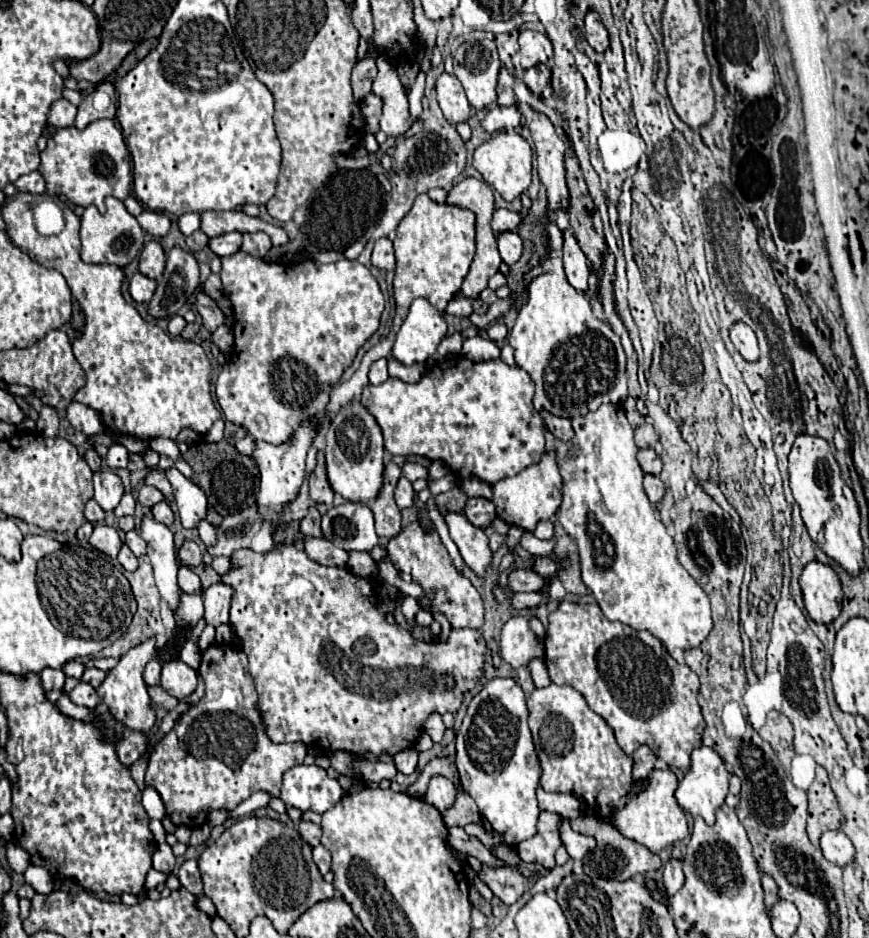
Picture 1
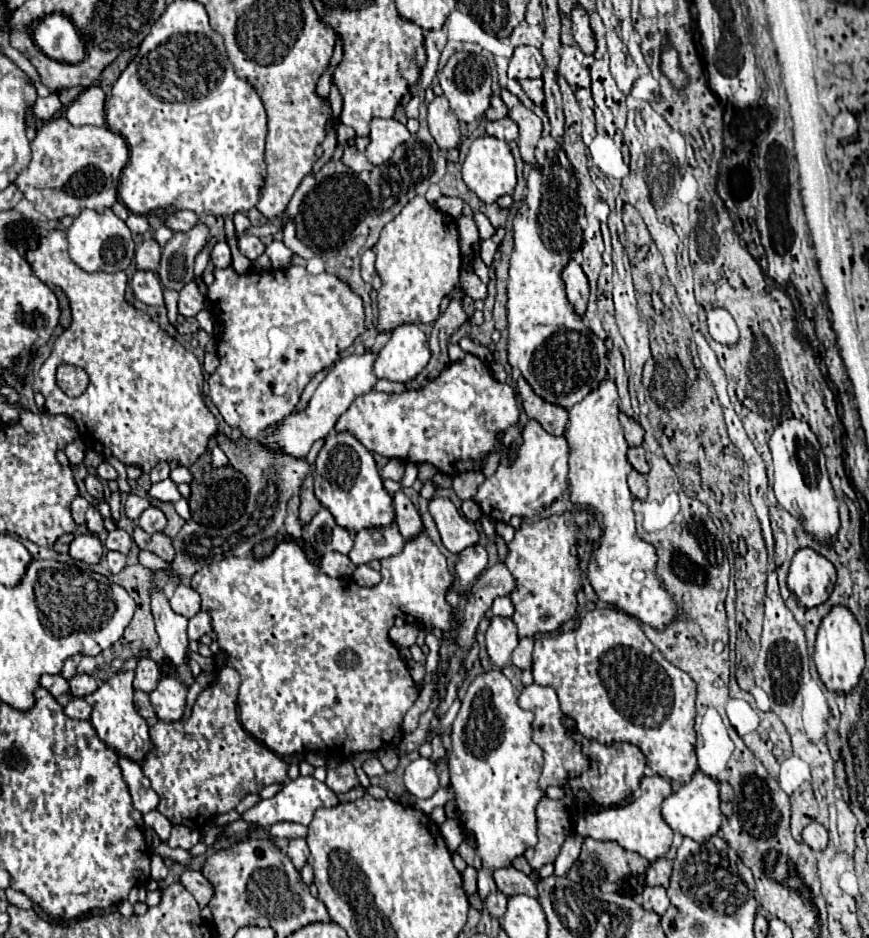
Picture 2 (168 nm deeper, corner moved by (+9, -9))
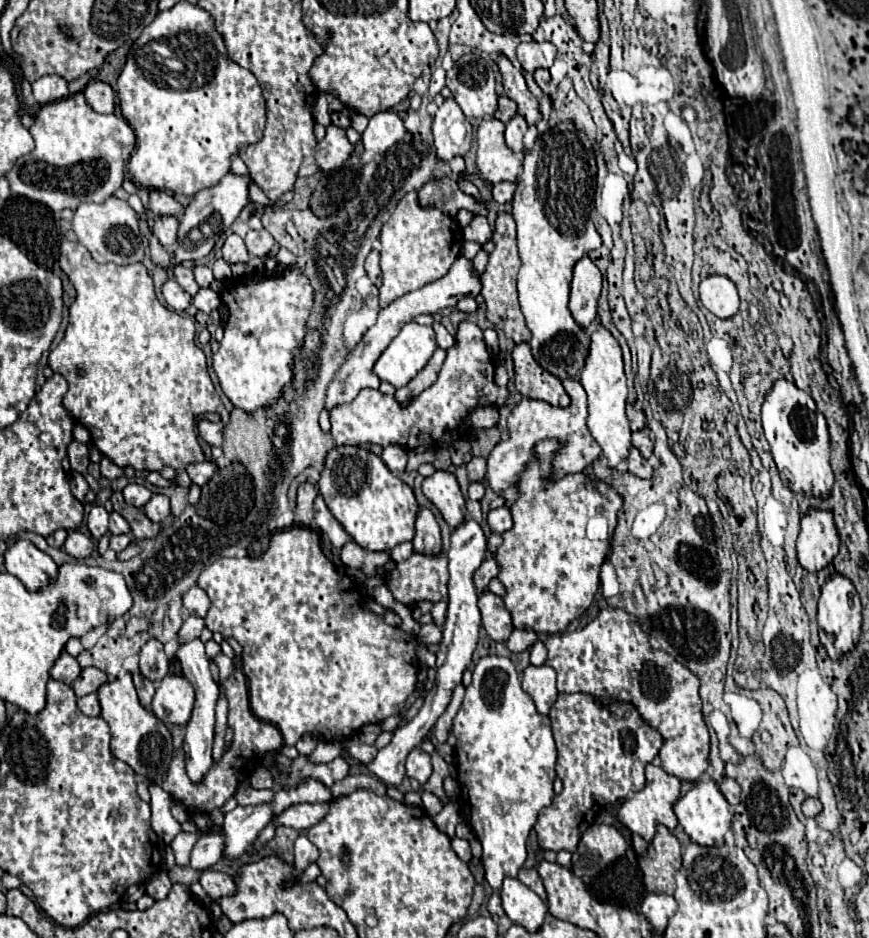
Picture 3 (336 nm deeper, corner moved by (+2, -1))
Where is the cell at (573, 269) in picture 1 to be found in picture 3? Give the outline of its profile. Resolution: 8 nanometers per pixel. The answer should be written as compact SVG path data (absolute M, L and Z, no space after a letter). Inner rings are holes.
M583 256L573 268L569 310L573 318L585 328L597 316L597 300L601 294L601 282L603 278L601 278L599 268L589 260L589 256Z

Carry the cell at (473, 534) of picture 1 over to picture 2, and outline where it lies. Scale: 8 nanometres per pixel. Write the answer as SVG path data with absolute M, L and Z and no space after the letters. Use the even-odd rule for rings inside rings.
M442 496L432 498L428 510L438 526L444 546L452 554L458 554L460 550L464 550L464 546L472 546L478 542L478 532L474 524L470 524L464 516L460 516L456 506L448 498Z

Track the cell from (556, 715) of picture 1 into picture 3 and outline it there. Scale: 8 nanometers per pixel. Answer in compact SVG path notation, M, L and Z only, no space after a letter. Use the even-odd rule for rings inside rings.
M529 666L523 672L523 690L533 698L539 714L549 714L557 698L555 670L551 670L551 666Z

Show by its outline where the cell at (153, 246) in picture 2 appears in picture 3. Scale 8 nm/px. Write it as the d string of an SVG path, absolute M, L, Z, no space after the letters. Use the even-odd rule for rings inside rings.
M157 218L155 220L153 236L161 242L163 248L169 248L169 246L175 244L175 240L177 240L177 226L179 226L177 218Z

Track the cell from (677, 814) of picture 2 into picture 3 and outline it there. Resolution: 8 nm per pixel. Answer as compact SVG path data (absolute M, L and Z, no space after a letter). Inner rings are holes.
M703 778L695 782L693 788L673 804L673 812L679 824L683 826L683 830L689 834L689 838L701 846L721 846L723 836L731 828L731 820L733 820L729 802L725 800L719 786L711 778Z

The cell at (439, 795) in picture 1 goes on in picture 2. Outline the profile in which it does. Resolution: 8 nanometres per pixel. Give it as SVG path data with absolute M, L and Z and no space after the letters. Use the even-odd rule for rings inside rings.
M416 758L404 770L404 784L416 798L430 798L438 790L438 776L432 760Z

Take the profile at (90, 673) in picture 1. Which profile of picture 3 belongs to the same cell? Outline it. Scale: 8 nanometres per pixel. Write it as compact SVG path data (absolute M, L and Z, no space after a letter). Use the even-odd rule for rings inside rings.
M85 668L85 670L81 670L79 678L71 684L71 688L73 688L73 692L77 696L85 696L85 694L97 692L97 688L101 684L105 684L105 682L107 682L107 674L105 672L97 670L97 668Z

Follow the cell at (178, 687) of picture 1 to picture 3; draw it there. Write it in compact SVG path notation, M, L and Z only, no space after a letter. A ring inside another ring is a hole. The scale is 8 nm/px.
M165 676L153 698L153 712L169 724L187 724L195 702L193 686L183 676Z

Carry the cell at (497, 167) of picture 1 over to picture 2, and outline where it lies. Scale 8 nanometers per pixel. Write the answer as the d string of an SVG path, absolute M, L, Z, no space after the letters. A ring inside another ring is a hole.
M492 136L476 138L464 160L462 178L464 178L466 186L486 204L494 204L498 200L498 196L512 194L512 190L516 186L516 168L514 168L514 156L510 152L510 146Z

